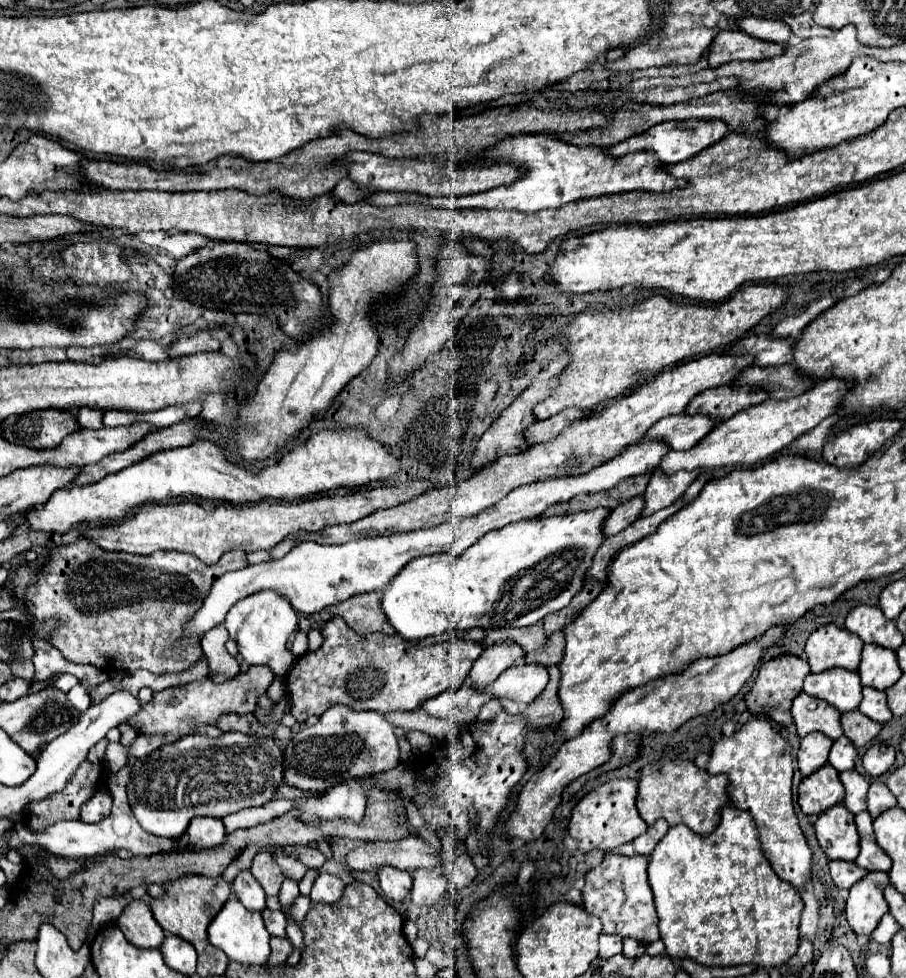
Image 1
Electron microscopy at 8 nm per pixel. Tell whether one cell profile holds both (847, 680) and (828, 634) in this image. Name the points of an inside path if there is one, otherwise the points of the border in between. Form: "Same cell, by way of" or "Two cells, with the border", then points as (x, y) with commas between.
Two cells, with the border (810, 672), (816, 674), (822, 673), (823, 671), (832, 669), (833, 667), (842, 667), (843, 669), (849, 671), (858, 672)

